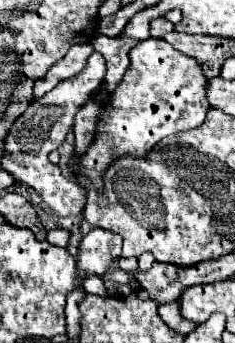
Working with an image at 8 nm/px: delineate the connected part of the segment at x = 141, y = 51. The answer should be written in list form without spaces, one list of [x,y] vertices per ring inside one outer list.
[[[162,38],[138,42],[130,50],[130,66],[122,82],[116,86],[98,114],[98,128],[90,148],[82,156],[72,154],[68,162],[70,174],[76,178],[74,168],[78,168],[82,176],[102,190],[102,176],[118,156],[146,156],[164,136],[198,128],[210,108],[204,88],[206,78],[194,58],[180,54]]]

